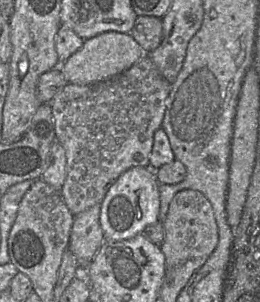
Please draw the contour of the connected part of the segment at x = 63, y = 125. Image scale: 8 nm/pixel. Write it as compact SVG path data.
M148 54L120 74L97 83L68 83L49 102L54 120L56 140L66 155L66 177L60 188L68 210L75 216L100 205L114 182L133 167L149 166L154 134L161 128L171 83L161 74Z

